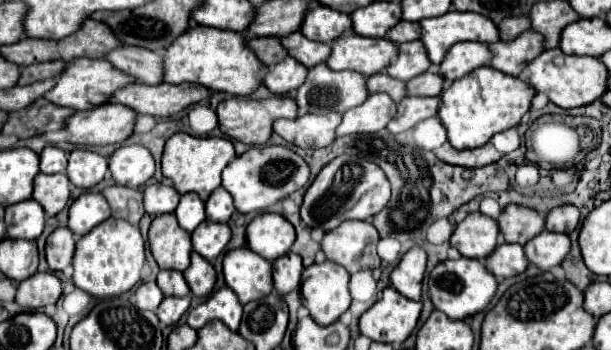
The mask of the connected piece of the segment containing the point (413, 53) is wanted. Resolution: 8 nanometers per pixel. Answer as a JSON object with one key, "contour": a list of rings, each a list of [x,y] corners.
{"contour":[[[420,40],[416,42],[408,42],[408,44],[400,44],[400,54],[396,56],[396,60],[388,66],[388,74],[392,78],[398,78],[402,82],[412,80],[414,76],[426,72],[430,68],[430,60],[426,54],[426,48]]]}

